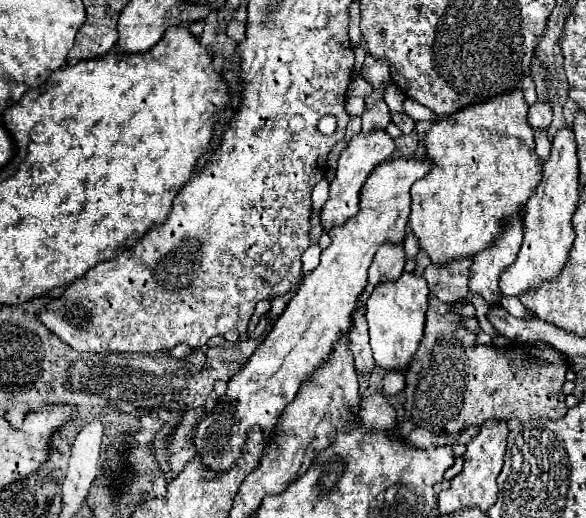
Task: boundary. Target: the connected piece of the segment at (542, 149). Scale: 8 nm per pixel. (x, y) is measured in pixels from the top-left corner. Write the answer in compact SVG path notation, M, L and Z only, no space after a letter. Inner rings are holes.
M540 131L540 133L534 133L536 137L536 153L542 161L548 161L550 159L550 151L552 151L552 143L550 139L546 137L546 131Z

